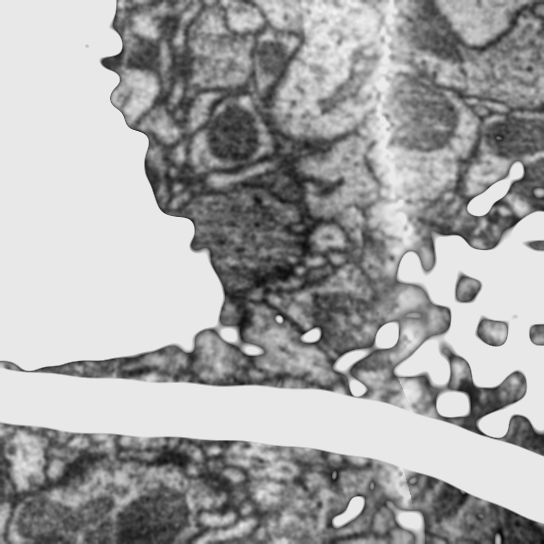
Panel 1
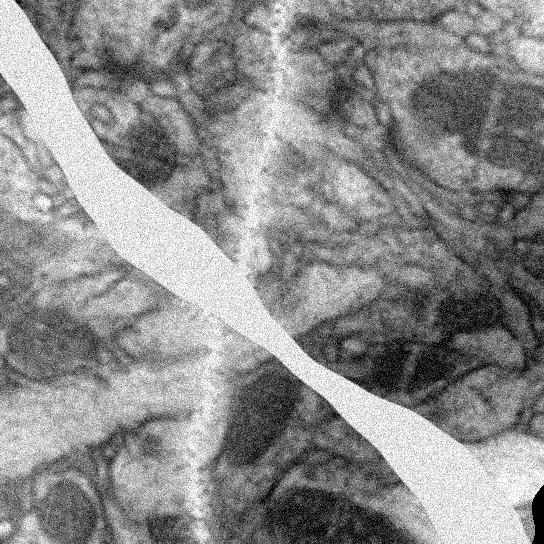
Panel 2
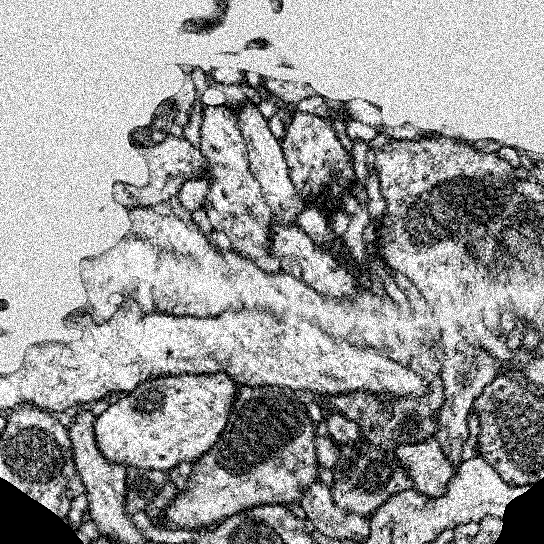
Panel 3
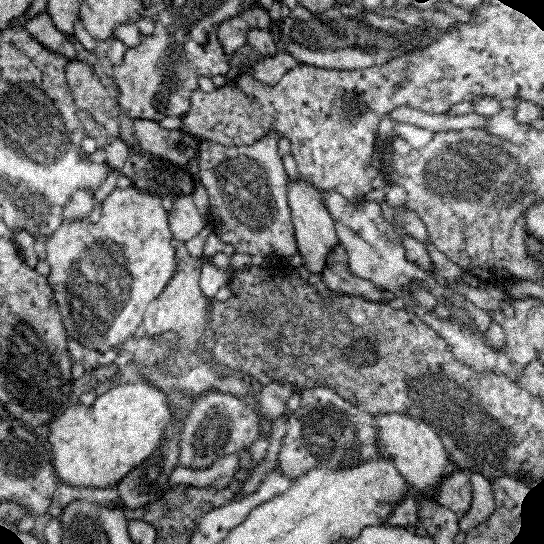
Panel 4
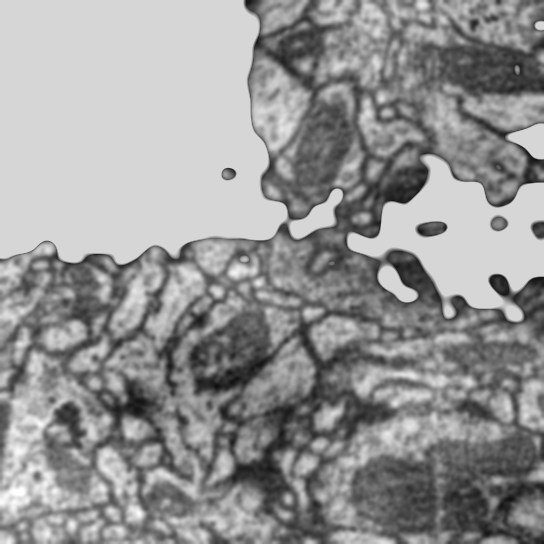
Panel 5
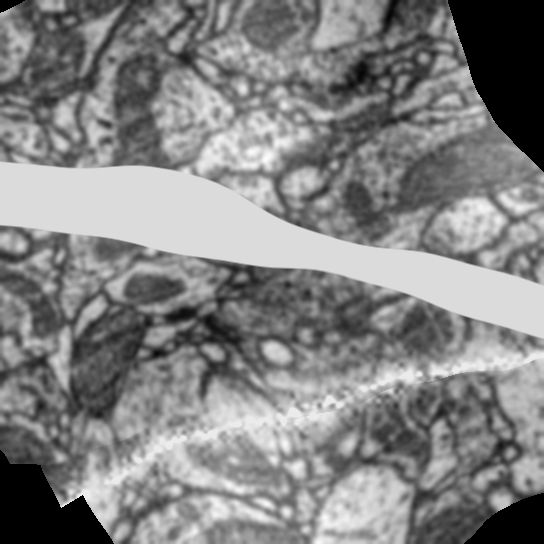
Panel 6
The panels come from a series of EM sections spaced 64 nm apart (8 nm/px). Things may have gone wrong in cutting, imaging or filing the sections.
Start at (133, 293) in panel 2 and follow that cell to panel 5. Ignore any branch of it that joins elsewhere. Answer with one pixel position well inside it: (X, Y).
(186, 282)

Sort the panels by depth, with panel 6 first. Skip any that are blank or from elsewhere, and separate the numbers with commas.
6, 4, 1, 5, 2, 3

